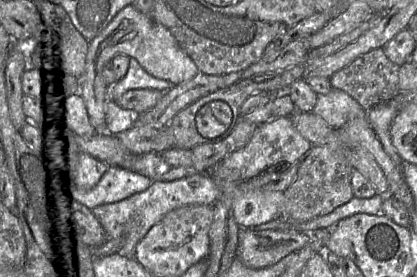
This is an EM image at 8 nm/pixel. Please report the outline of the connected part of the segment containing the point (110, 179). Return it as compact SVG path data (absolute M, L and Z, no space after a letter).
M108 167L100 181L90 189L77 189L72 184L63 187L66 193L78 204L93 209L112 204L145 191L153 181L146 176L121 167Z

